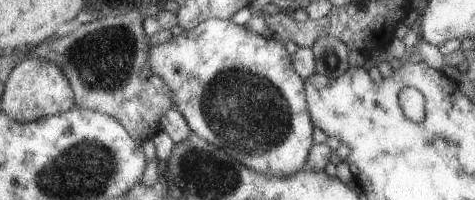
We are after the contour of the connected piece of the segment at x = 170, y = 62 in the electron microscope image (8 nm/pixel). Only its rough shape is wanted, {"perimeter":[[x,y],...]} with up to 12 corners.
{"perimeter":[[211,18],[151,45],[192,133],[271,177],[315,123],[285,43]]}

